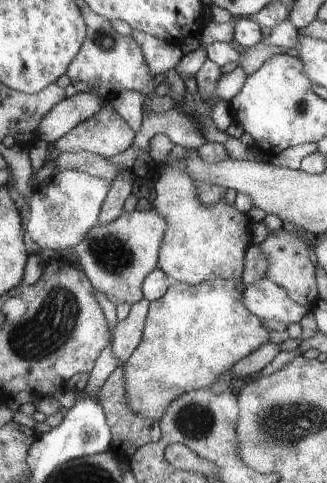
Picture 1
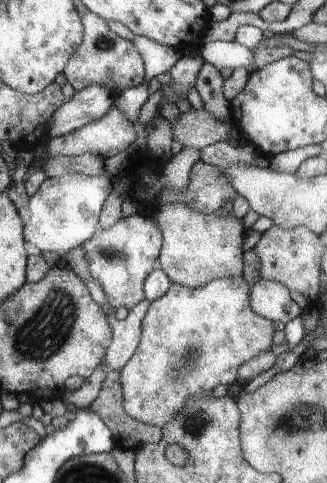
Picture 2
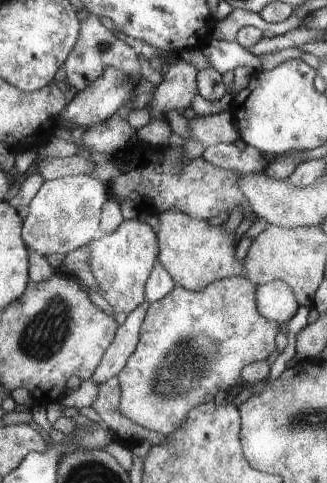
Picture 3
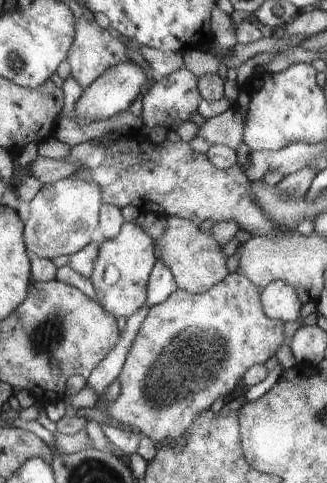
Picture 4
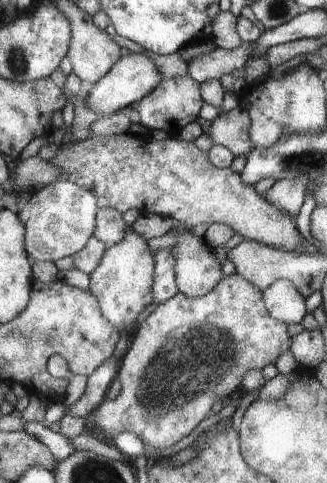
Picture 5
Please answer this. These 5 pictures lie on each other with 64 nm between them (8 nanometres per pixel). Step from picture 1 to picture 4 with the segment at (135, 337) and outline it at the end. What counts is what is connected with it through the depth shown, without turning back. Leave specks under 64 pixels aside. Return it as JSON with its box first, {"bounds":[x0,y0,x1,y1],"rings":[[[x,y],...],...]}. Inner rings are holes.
{"bounds":[85,304,149,394],"rings":[[[143,304],[137,312],[133,312],[133,316],[127,318],[127,326],[121,330],[121,336],[117,338],[117,344],[115,348],[97,364],[97,368],[91,372],[91,376],[85,380],[89,388],[95,390],[95,394],[103,394],[103,390],[119,376],[119,372],[123,370],[123,364],[125,364],[125,358],[133,346],[133,340],[145,320],[149,312],[149,306]]]}

